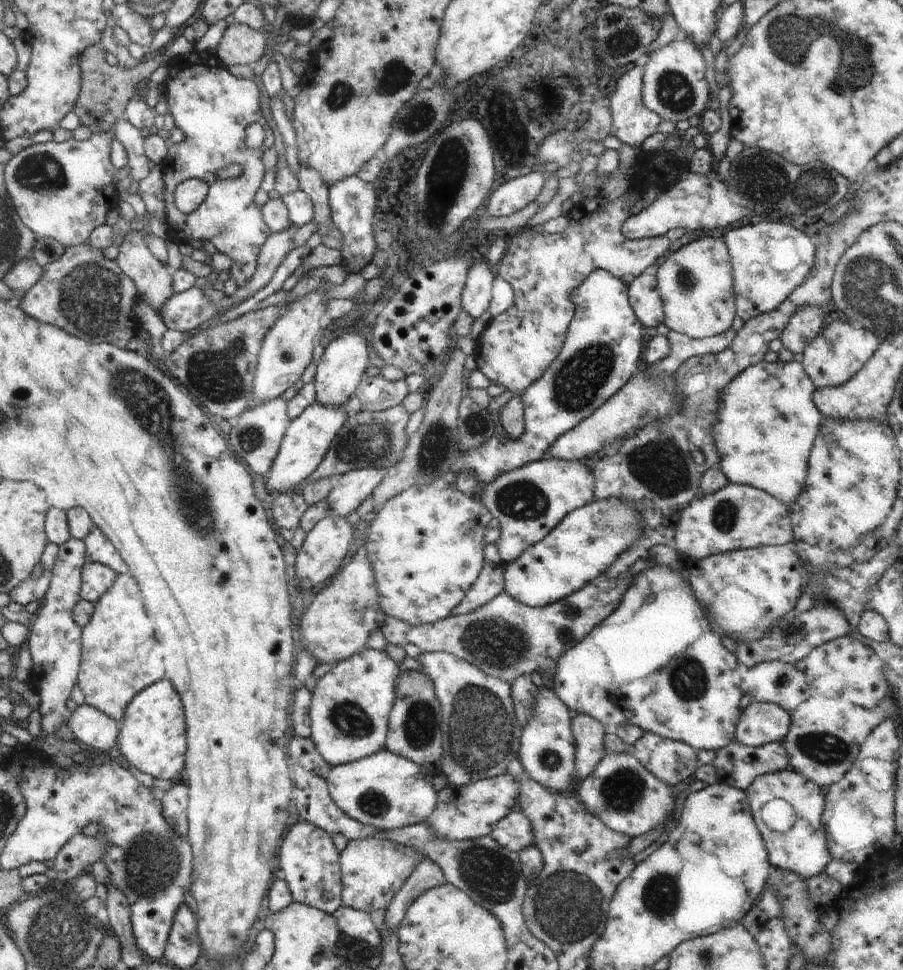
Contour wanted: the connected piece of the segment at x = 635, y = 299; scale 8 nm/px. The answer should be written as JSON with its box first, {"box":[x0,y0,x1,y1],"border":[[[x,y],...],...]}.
{"box":[629,273,664,329],"border":[[[643,273],[629,286],[629,304],[642,327],[656,329],[664,323],[663,303],[654,276]]]}

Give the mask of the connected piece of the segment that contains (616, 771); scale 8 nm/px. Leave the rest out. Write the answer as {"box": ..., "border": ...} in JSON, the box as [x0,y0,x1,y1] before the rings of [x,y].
{"box":[574,753,674,839],"border":[[[628,753],[607,754],[596,769],[582,780],[574,792],[577,800],[613,832],[636,839],[665,825],[674,812],[672,787],[656,779],[634,756]]]}

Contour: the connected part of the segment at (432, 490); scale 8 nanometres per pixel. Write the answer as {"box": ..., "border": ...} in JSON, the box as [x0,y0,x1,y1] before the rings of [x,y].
{"box":[364,484,492,627],"border":[[[455,484],[412,486],[389,499],[372,520],[364,546],[376,576],[383,612],[412,627],[433,624],[454,615],[454,608],[460,605],[482,571],[487,546],[484,536],[492,518],[482,503],[466,496]]]}

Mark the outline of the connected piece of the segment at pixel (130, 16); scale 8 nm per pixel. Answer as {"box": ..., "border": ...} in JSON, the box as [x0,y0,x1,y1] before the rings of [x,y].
{"box":[109,4,154,50],"border":[[[115,4],[109,13],[116,27],[120,27],[126,34],[132,43],[141,45],[146,50],[150,47],[154,32],[149,26],[149,17],[142,16],[125,4]]]}

